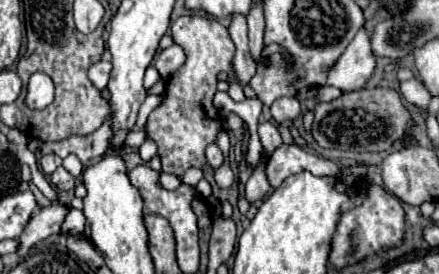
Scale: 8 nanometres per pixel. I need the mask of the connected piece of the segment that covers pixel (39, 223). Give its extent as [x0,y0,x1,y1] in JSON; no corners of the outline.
[18,202,70,256]

